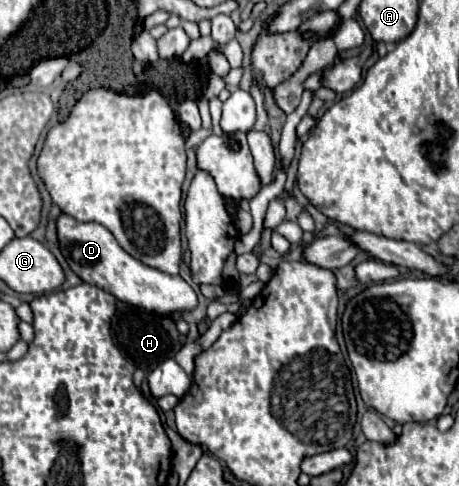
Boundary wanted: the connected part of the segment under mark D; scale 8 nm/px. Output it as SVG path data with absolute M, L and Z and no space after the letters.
M61 214L57 218L57 242L63 258L83 282L113 294L117 300L159 314L183 312L197 306L193 288L181 276L171 276L141 264L117 244L113 234L105 226L97 222L79 222L69 214Z

